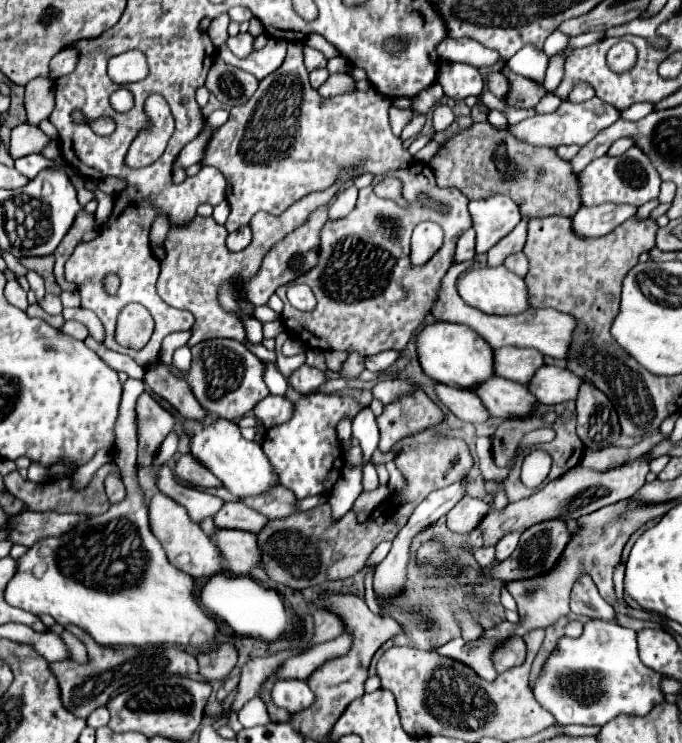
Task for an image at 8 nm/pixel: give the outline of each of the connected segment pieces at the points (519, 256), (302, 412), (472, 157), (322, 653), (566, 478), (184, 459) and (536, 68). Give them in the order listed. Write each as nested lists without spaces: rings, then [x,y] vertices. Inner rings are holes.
[[[524,252],[510,254],[510,256],[504,260],[504,266],[506,266],[510,272],[518,274],[518,276],[526,276],[526,272],[528,272],[528,260],[526,260]]]
[[[322,392],[300,398],[296,402],[294,416],[288,422],[270,428],[262,442],[264,454],[268,454],[268,460],[272,460],[272,466],[276,466],[276,472],[280,474],[280,484],[290,488],[298,498],[330,492],[342,466],[336,424],[342,416],[354,418],[360,408],[362,406],[352,398],[340,398]]]
[[[488,122],[472,124],[470,128],[460,130],[454,138],[450,138],[444,144],[444,150],[430,160],[430,166],[436,174],[440,188],[456,186],[470,200],[484,200],[484,198],[490,198],[496,194],[510,196],[518,204],[520,214],[526,220],[554,216],[554,214],[572,216],[572,214],[576,214],[576,210],[582,204],[582,200],[580,200],[580,176],[572,170],[570,162],[564,162],[562,158],[558,158],[556,150],[536,150],[532,146],[524,146],[524,144],[516,142],[506,130],[496,130]]]
[[[344,632],[334,640],[322,642],[320,646],[314,646],[312,650],[306,650],[294,658],[288,658],[284,664],[280,664],[280,668],[264,682],[264,686],[260,688],[258,696],[262,696],[264,692],[270,692],[276,684],[276,680],[288,680],[288,678],[296,678],[296,680],[308,680],[310,674],[314,670],[318,670],[324,662],[340,658],[344,654],[348,654],[352,646],[352,634]]]
[[[642,454],[642,456],[634,458],[632,462],[610,468],[610,470],[592,470],[592,468],[578,464],[572,470],[568,470],[566,474],[562,474],[560,478],[548,482],[536,494],[522,498],[518,502],[510,502],[502,510],[498,510],[494,504],[490,504],[488,514],[480,520],[476,530],[482,530],[484,546],[496,546],[500,542],[500,538],[506,536],[508,532],[524,532],[530,526],[544,522],[544,520],[556,520],[556,518],[576,520],[584,514],[590,514],[590,512],[602,508],[602,506],[608,506],[608,504],[614,504],[628,496],[634,496],[646,482],[646,474],[650,472],[650,462],[652,462],[652,458],[648,458],[648,454]]]
[[[190,452],[178,458],[174,472],[180,480],[196,488],[220,488],[222,486],[222,482],[204,464],[200,464]]]
[[[526,46],[516,56],[506,60],[504,66],[510,72],[520,74],[520,76],[528,76],[530,80],[534,80],[542,86],[544,84],[544,74],[546,74],[546,68],[548,68],[548,56],[544,52],[536,54],[536,50],[532,50],[532,46]]]

